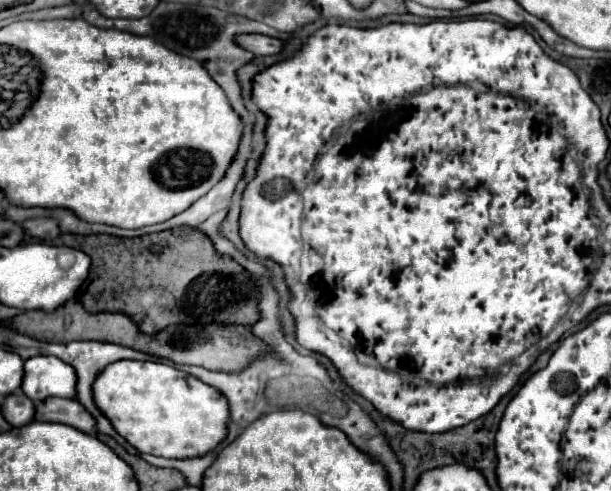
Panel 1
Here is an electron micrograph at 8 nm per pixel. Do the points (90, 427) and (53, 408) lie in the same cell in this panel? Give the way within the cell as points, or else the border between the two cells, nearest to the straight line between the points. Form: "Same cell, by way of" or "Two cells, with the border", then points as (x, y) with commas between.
Same cell, by way of (71, 414)

